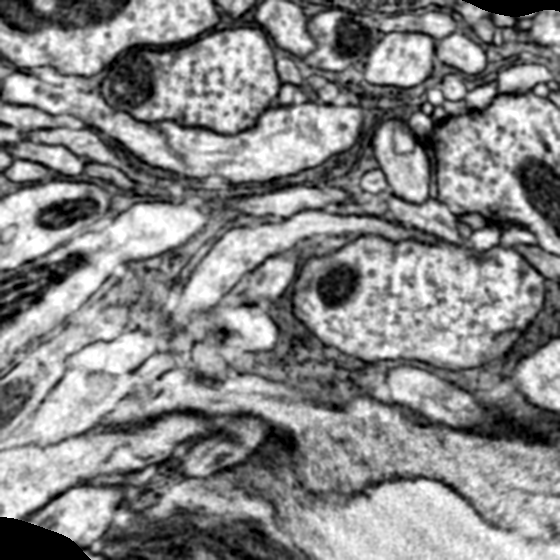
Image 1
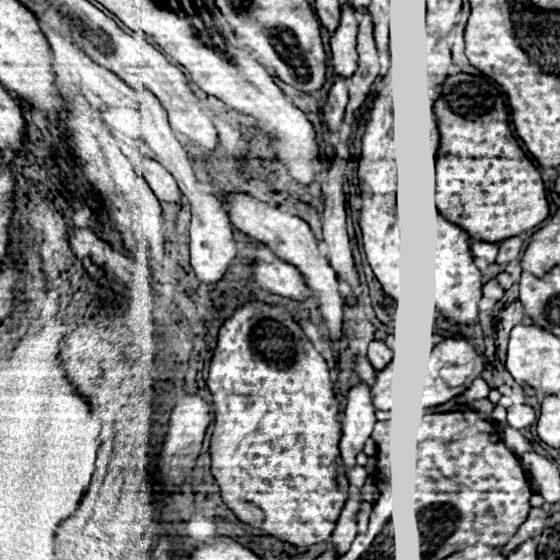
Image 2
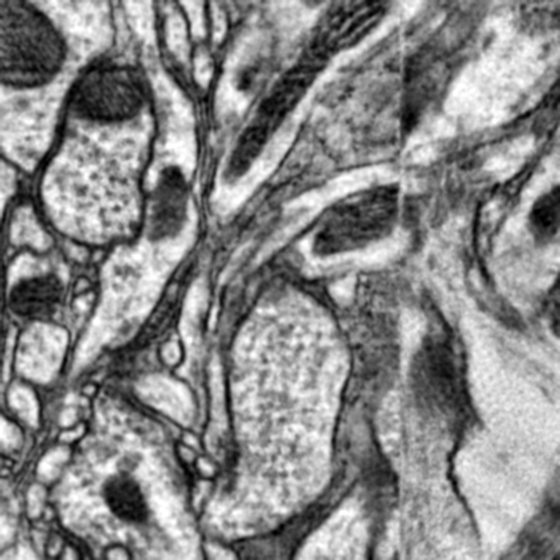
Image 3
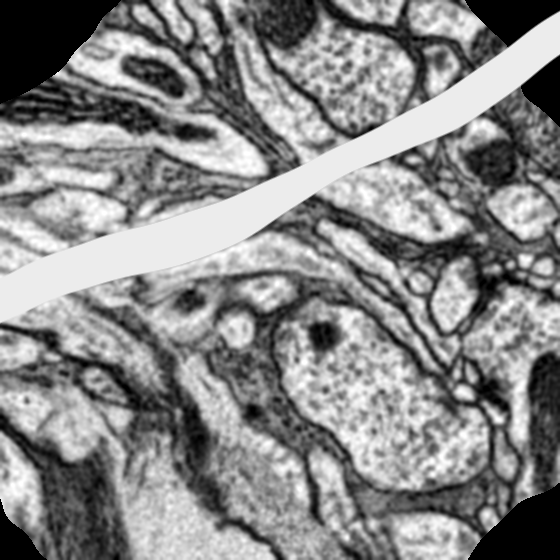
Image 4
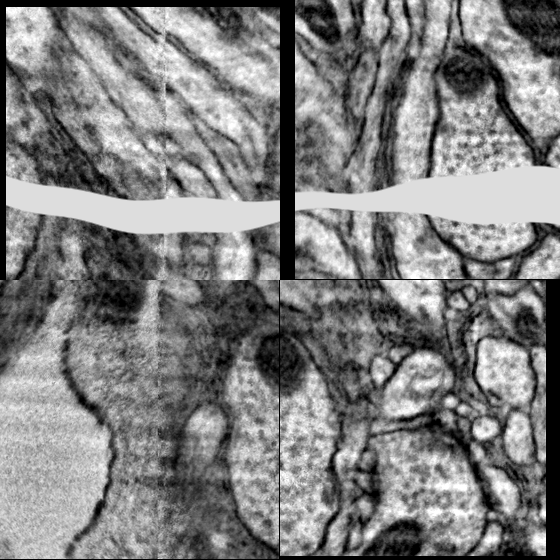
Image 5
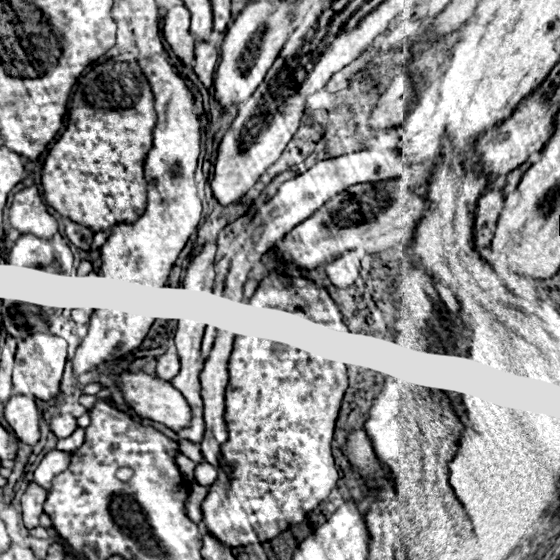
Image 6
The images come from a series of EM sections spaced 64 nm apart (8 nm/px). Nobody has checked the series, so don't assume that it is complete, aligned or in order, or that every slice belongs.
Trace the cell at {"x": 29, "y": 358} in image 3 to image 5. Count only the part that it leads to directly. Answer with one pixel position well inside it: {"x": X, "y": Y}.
{"x": 503, "y": 366}

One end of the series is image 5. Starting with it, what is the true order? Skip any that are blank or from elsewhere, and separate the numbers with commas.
5, 2, 1, 4, 6, 3

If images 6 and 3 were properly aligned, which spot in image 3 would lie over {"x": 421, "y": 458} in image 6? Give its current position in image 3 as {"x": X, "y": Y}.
{"x": 422, "y": 450}

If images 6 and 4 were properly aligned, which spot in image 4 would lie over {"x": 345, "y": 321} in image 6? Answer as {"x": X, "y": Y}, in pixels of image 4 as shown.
{"x": 275, "y": 379}

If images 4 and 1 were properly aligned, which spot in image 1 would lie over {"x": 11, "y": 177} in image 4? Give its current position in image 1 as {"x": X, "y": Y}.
{"x": 29, "y": 384}

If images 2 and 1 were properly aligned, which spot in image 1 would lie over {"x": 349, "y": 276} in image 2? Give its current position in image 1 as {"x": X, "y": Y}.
{"x": 290, "y": 197}

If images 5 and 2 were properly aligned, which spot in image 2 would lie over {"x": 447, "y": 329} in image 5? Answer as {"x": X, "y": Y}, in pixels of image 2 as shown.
{"x": 480, "y": 317}

